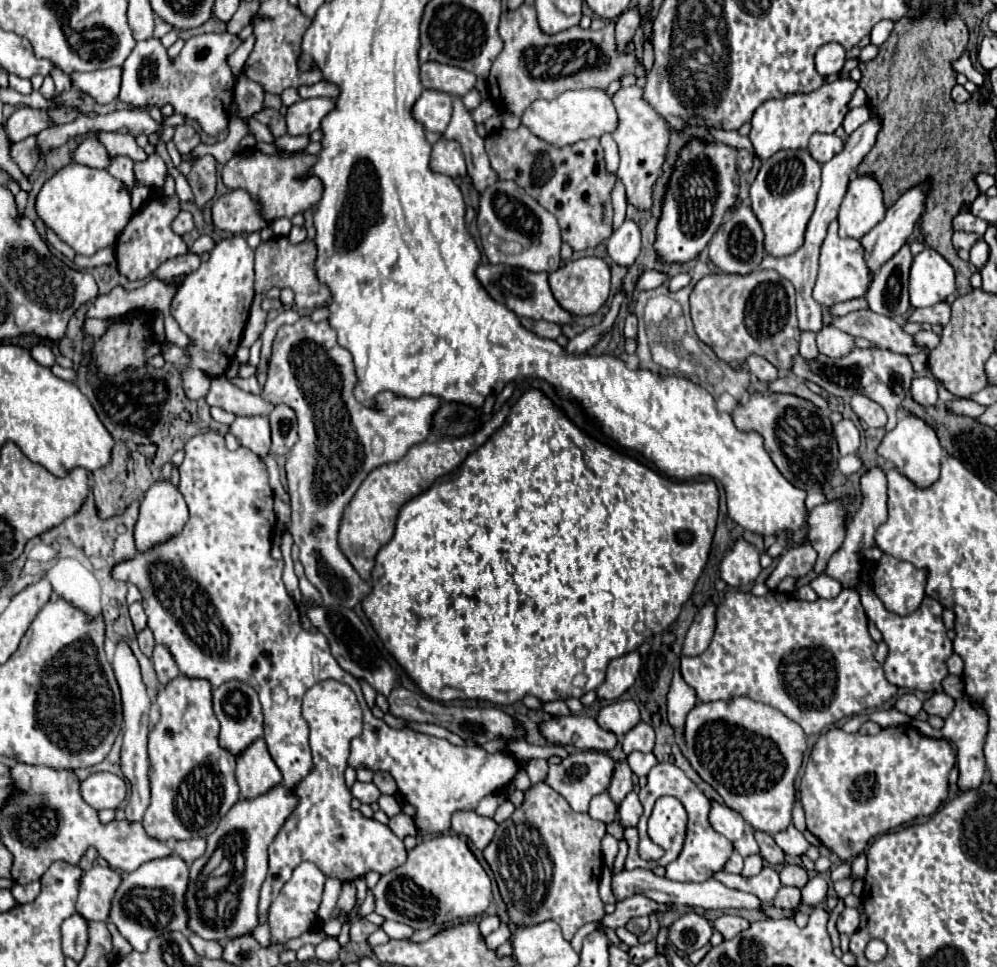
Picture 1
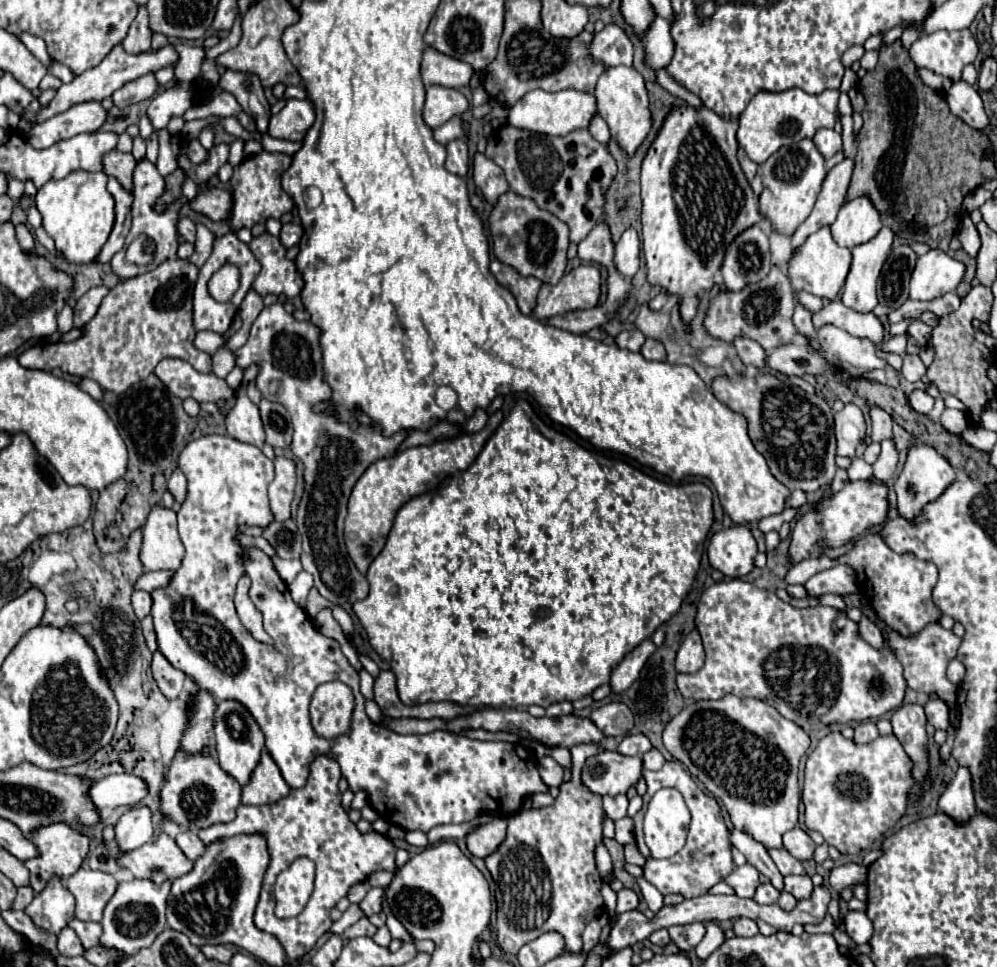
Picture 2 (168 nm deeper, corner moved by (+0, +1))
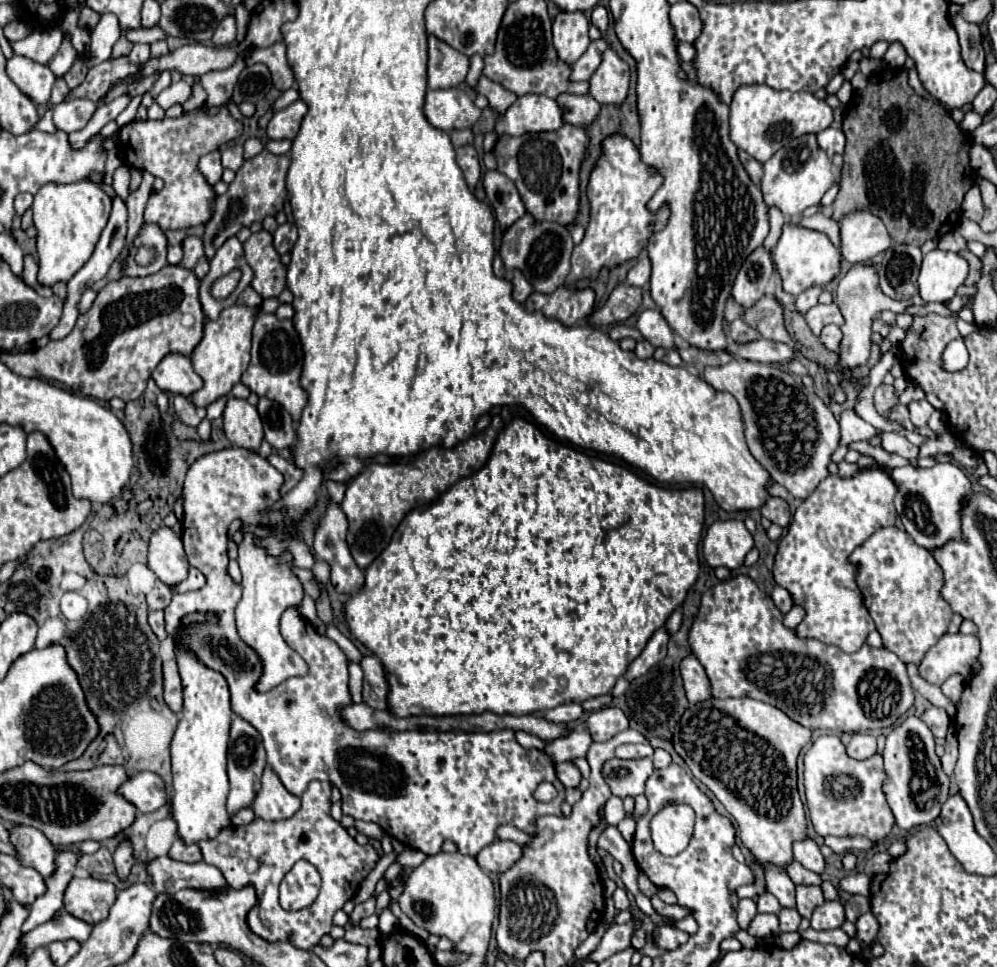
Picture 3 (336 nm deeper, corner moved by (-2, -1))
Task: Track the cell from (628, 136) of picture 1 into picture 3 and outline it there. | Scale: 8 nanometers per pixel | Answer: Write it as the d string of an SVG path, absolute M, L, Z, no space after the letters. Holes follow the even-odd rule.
M607 47L603 51L603 61L589 79L589 93L599 103L621 105L629 89L629 67L617 57L617 53Z

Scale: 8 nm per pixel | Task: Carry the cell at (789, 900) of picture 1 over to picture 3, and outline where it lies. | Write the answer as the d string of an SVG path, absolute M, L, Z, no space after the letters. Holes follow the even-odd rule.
M781 909L779 913L779 923L781 923L781 931L797 931L799 923L801 923L801 915L797 913L797 909Z

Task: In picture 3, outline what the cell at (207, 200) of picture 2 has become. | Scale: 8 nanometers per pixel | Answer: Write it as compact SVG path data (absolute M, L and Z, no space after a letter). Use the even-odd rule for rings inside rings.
M201 105L189 113L183 113L177 119L145 119L131 121L119 129L117 149L125 165L149 171L153 177L163 179L165 187L159 193L153 193L145 207L145 223L155 223L161 231L187 229L207 223L215 207L215 191L203 179L197 169L199 159L225 145L227 141L237 139L243 133L243 123L233 119L227 107L219 107L215 115L209 113L209 105Z

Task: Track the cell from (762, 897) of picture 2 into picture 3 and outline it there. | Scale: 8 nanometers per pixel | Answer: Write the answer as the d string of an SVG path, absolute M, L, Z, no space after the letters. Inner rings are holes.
M765 893L757 901L757 911L759 913L775 913L777 915L781 911L781 907L779 907L779 901L771 893Z

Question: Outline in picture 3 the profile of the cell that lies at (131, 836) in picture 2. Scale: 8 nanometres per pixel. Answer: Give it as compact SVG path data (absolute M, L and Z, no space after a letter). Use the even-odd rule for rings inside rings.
M123 841L123 843L117 847L113 859L115 859L115 873L117 873L117 877L119 877L121 881L127 881L129 871L131 871L131 867L133 867L133 863L135 863L131 845L129 845L127 841Z

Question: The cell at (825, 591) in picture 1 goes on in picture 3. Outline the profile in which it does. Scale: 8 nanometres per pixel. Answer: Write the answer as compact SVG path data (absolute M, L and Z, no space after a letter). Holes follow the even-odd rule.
M945 633L931 651L923 657L919 665L919 675L933 683L943 685L951 675L963 675L965 679L973 677L979 671L979 653L981 643L977 635L951 635Z

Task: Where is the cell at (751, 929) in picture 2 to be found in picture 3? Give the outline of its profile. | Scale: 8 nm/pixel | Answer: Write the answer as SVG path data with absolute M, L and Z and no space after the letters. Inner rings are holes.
M757 913L751 927L749 927L749 935L757 937L757 939L765 939L771 935L779 933L779 919L777 915L761 915Z

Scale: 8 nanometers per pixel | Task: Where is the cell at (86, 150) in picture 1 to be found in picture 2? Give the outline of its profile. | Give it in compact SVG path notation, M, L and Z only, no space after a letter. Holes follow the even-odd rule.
M113 149L113 151L103 155L101 163L103 163L103 171L107 175L115 175L121 181L121 185L131 191L131 187L133 187L131 185L131 173L133 173L135 163L137 163L131 153L121 153L121 151Z

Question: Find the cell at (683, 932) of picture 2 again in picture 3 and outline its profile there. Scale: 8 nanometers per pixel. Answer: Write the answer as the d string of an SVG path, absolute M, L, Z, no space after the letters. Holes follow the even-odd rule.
M657 925L653 931L653 943L661 949L675 949L679 943L685 943L689 939L689 933L673 927L673 925Z

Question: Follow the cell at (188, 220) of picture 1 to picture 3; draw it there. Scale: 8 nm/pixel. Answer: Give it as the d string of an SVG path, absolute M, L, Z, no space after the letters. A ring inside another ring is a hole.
M187 237L183 241L183 259L181 259L179 265L191 271L201 257L203 257L203 243L201 243L201 239L199 237Z

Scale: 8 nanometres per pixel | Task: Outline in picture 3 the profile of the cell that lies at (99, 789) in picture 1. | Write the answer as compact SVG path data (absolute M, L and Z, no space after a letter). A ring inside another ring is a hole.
M141 771L131 775L123 787L119 789L119 793L135 803L135 807L141 813L151 813L157 811L159 807L163 807L167 803L167 789L165 783L159 775L151 773L151 771Z

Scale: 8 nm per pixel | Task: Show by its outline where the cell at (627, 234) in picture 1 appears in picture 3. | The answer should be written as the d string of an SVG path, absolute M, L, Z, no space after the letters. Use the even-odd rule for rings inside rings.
M641 257L637 265L627 273L627 285L643 287L649 281L649 275L651 275L651 263L647 257Z

